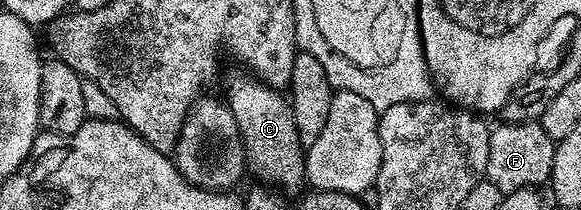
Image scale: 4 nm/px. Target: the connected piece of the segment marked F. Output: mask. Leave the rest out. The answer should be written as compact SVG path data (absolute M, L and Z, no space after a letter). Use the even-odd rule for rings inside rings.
M538 121L507 122L491 130L486 181L496 186L502 194L514 190L539 188L550 179L556 143Z

